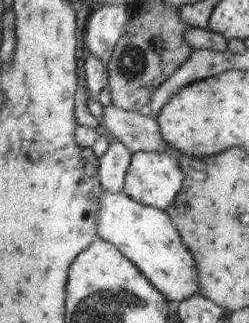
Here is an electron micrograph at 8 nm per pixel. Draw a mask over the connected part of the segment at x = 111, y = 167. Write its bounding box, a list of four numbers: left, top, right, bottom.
[101,141,133,192]

